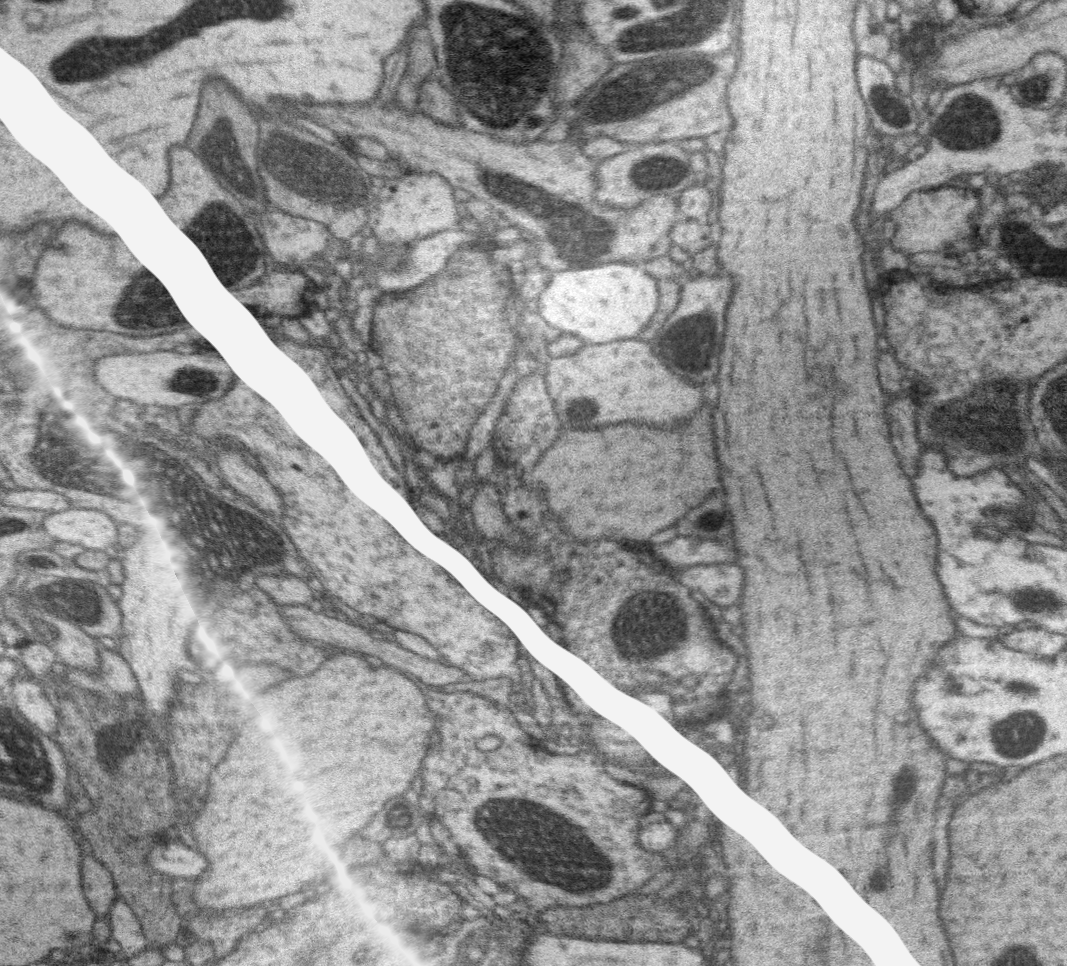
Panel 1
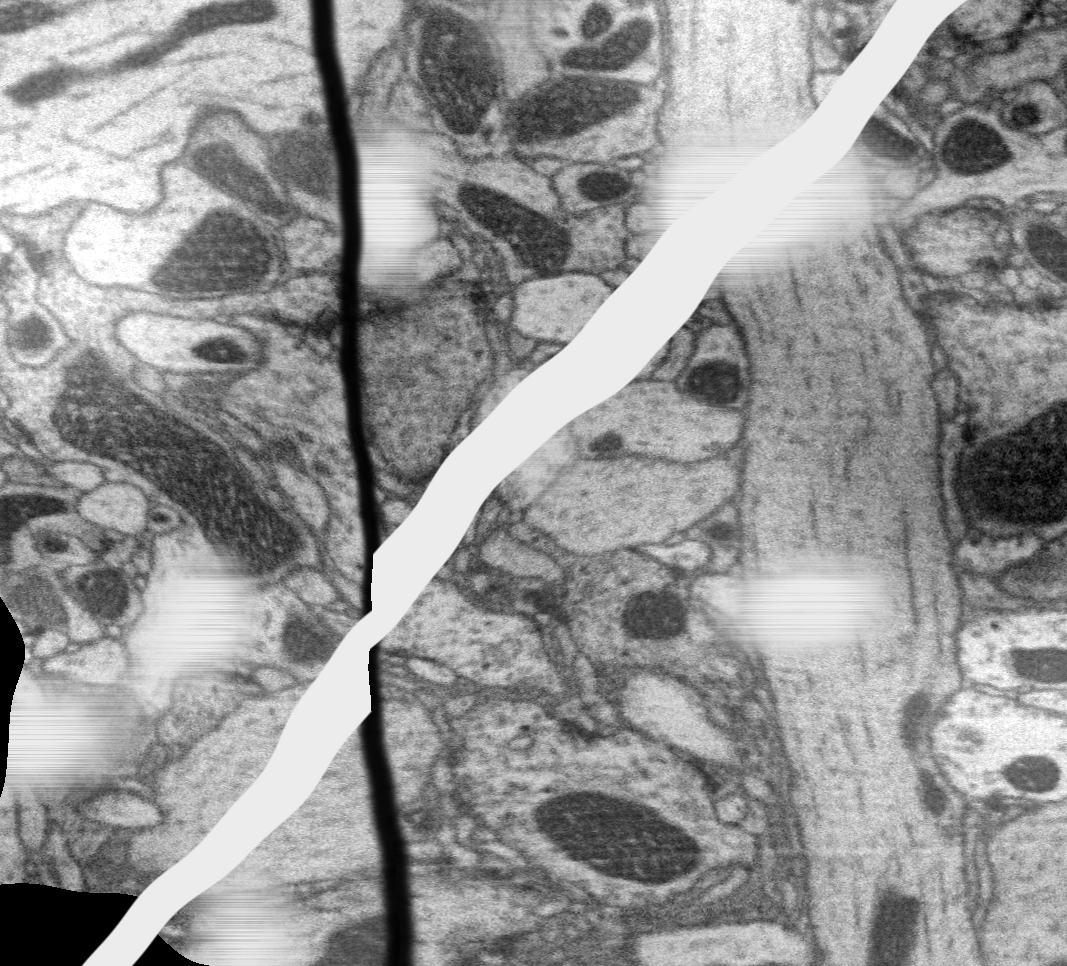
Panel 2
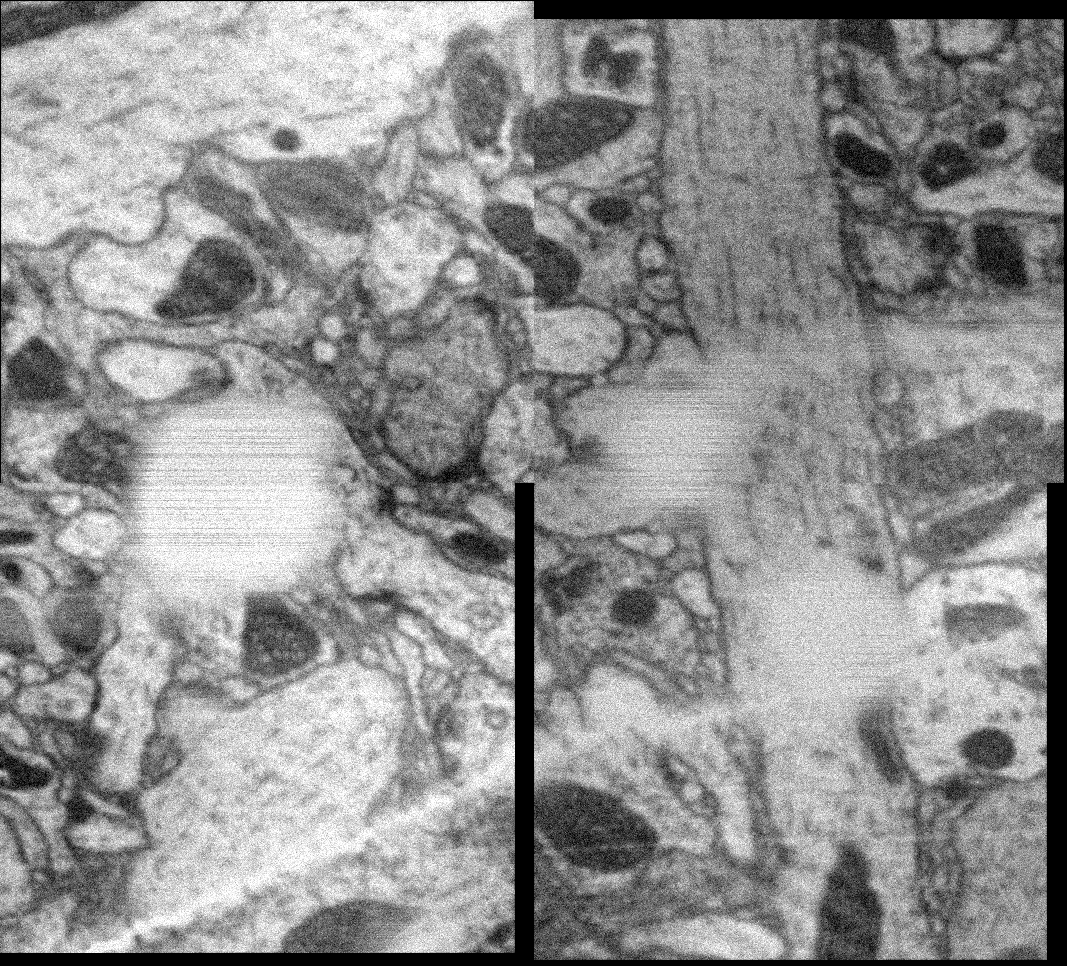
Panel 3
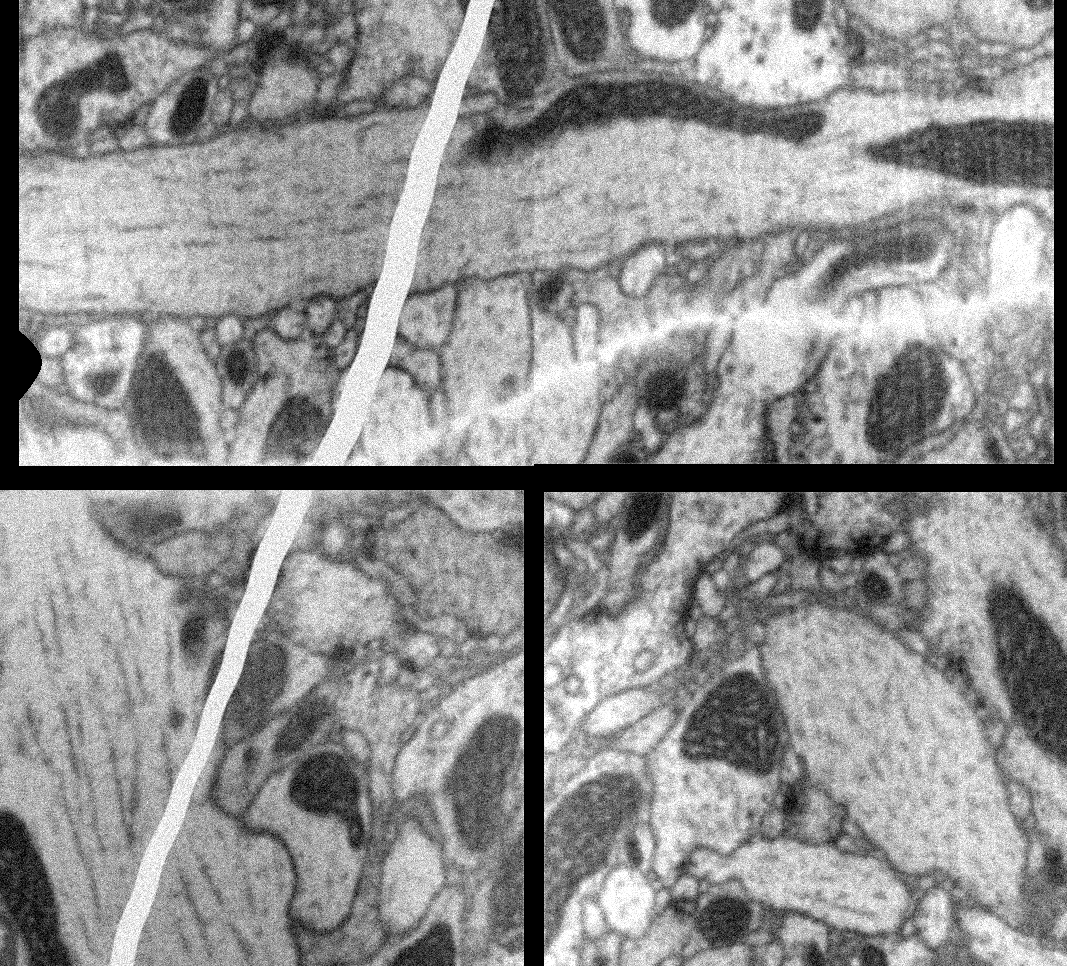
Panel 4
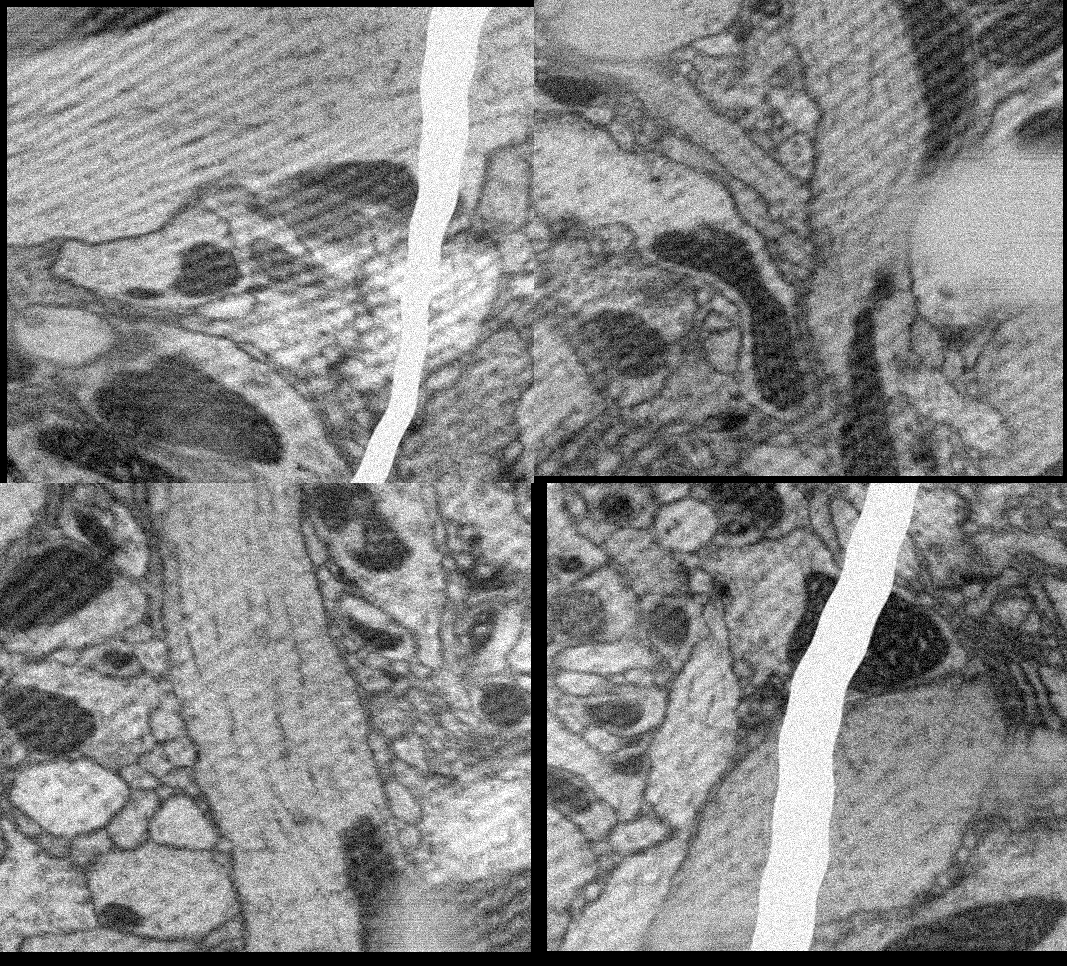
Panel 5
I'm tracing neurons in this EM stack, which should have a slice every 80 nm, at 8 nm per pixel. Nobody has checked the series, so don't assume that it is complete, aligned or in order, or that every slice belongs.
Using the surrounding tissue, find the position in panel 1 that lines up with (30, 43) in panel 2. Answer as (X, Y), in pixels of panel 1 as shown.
(70, 19)

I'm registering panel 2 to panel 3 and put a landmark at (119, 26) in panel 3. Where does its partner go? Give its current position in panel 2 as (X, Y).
(129, 16)

